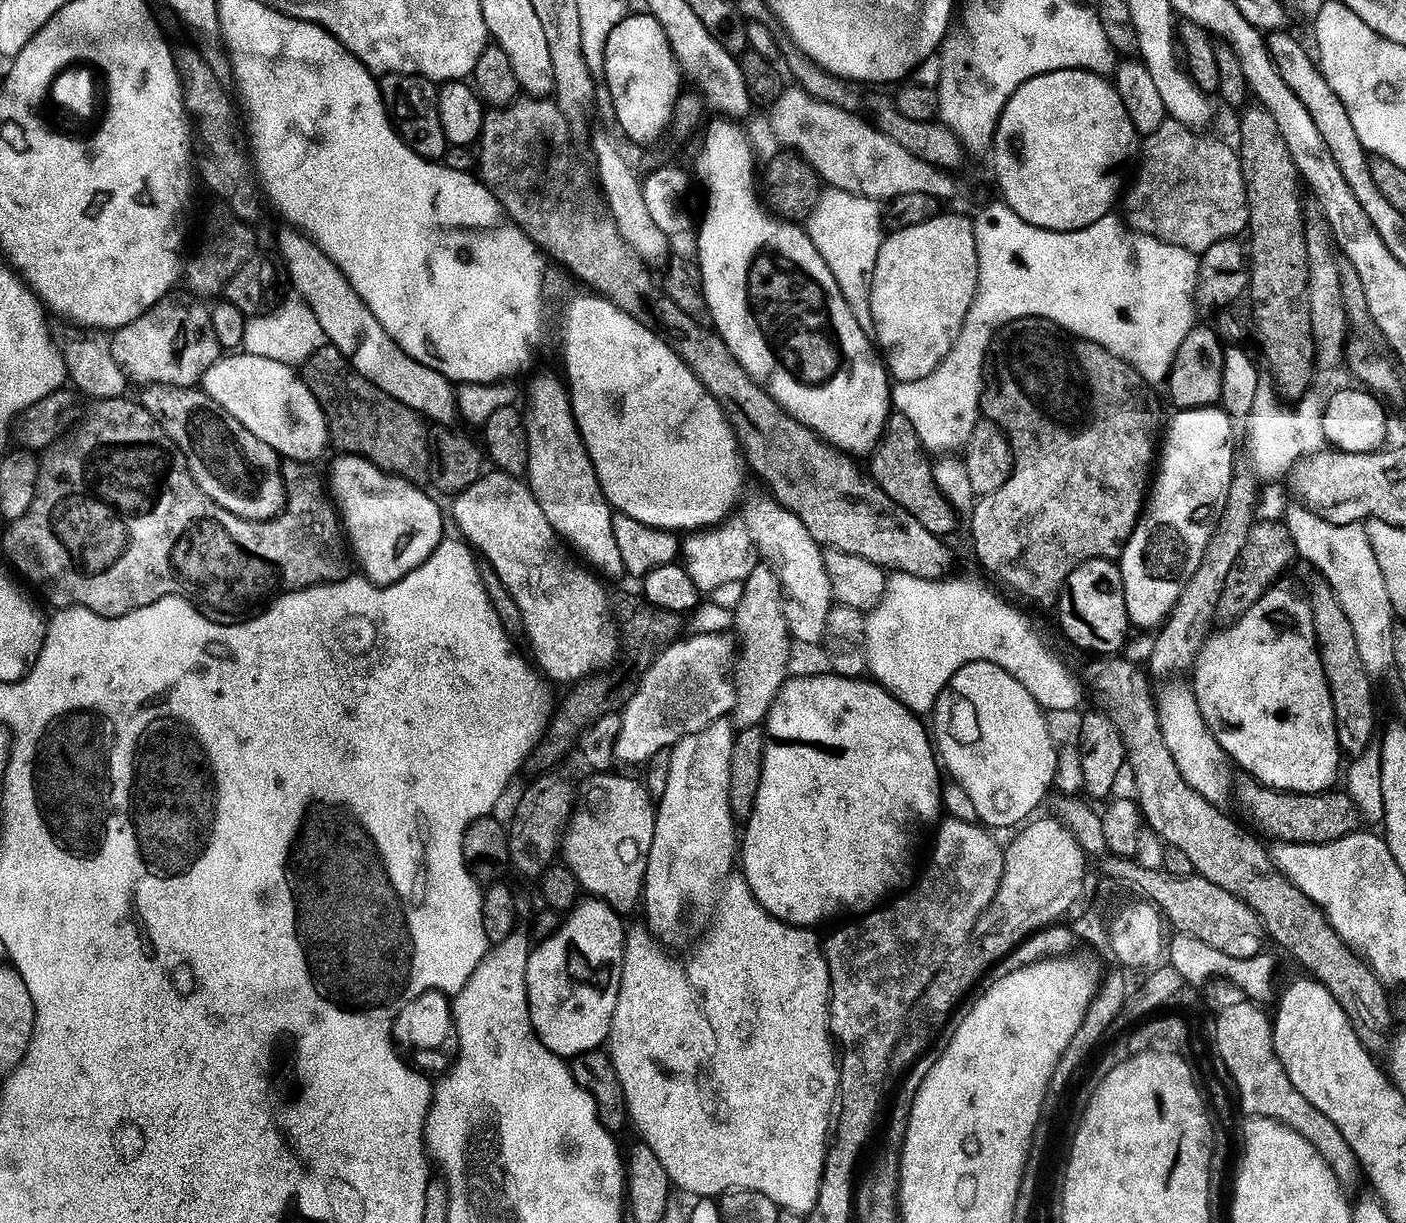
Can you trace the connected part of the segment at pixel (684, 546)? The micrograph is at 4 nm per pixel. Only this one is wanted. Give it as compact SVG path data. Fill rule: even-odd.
M738 514L727 517L711 528L689 533L681 543L680 552L685 572L702 594L710 594L727 582L744 582L760 562L750 530L747 529L743 517Z

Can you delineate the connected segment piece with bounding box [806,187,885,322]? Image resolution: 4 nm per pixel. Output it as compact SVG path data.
M829 187L821 191L818 202L806 221L806 231L814 242L818 254L822 254L822 262L830 266L830 274L834 274L834 282L838 282L842 298L846 298L854 318L861 322L872 319L870 314L872 271L878 258L880 244L885 237L885 233L880 232L878 225L868 224L867 216L874 215L876 208L877 201L868 196L859 196L841 188Z

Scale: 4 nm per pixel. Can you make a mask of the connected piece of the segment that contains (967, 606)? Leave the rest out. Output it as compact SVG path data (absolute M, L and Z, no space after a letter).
M896 572L887 577L884 596L878 606L867 613L868 672L871 679L897 696L912 712L928 714L935 709L940 692L962 666L975 660L994 662L1006 670L1039 702L1041 708L1052 712L1068 712L1080 704L1084 688L1080 680L1060 661L1060 656L1032 629L1032 624L1012 604L1007 604L996 592L978 584L968 576L952 576L927 580Z

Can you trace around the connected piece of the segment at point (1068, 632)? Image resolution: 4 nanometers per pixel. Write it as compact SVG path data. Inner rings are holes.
M1087 560L1078 565L1078 567L1069 574L1064 583L1064 590L1058 597L1058 609L1060 608L1060 628L1064 631L1064 636L1072 644L1077 644L1080 648L1085 648L1088 652L1112 652L1108 654L1116 654L1120 647L1124 644L1124 639L1128 636L1128 628L1130 629L1130 621L1128 619L1126 598L1123 592L1123 580L1120 573L1120 565L1116 560Z

